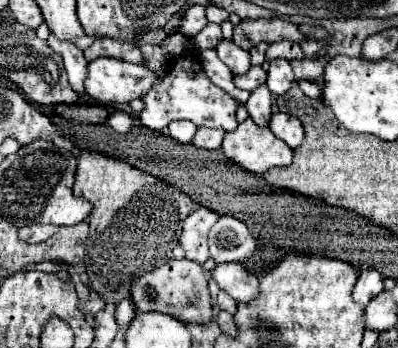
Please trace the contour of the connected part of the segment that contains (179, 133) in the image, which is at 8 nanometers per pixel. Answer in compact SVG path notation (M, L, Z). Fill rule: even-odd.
M176 120L176 122L172 122L168 126L168 130L170 130L170 136L174 140L188 144L188 142L192 142L192 138L194 138L194 134L196 134L198 128L192 122L188 122L188 120Z

